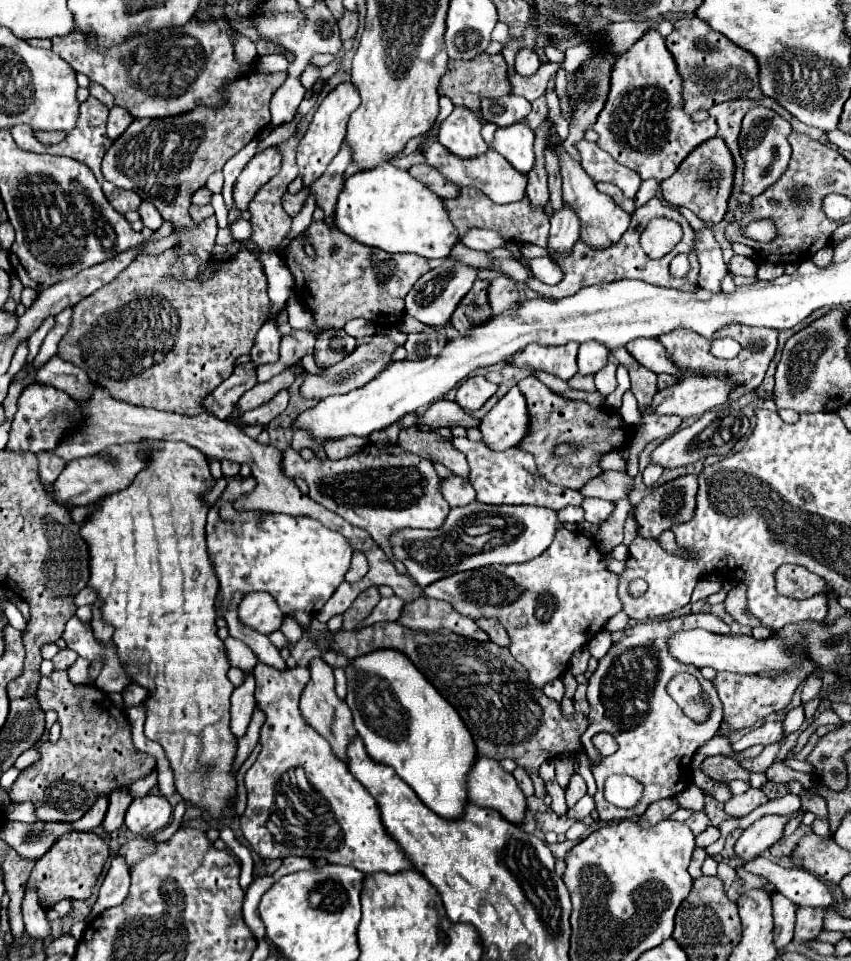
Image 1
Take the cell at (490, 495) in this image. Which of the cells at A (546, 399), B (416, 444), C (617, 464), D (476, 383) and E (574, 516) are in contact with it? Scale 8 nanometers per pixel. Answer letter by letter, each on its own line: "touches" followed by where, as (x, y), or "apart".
A: touches (541, 474)
B: touches (464, 456)
C: apart
D: apart
E: touches (568, 505)

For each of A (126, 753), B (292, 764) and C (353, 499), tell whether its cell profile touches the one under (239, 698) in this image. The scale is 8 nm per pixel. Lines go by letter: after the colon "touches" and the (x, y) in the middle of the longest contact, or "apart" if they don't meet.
A: apart
B: touches (254, 689)
C: apart

